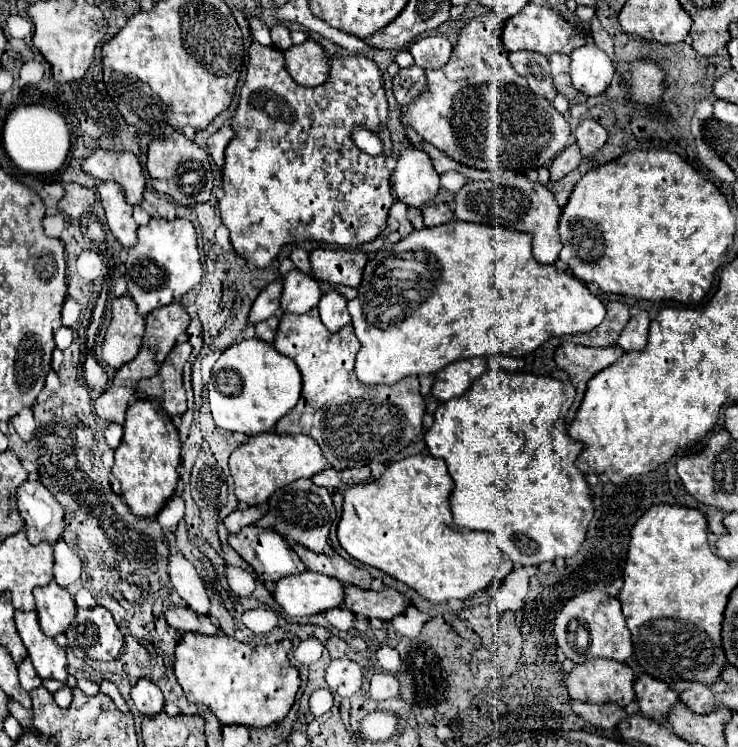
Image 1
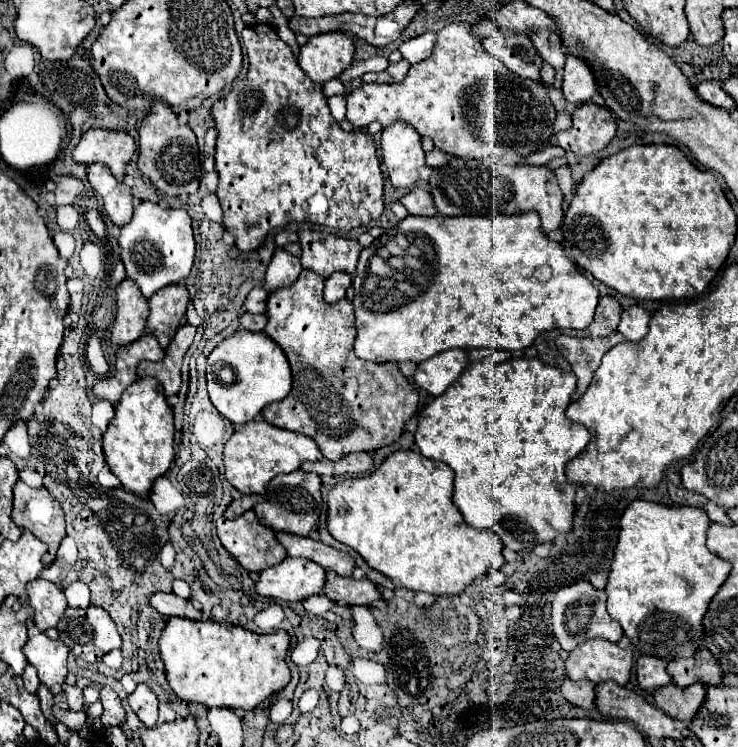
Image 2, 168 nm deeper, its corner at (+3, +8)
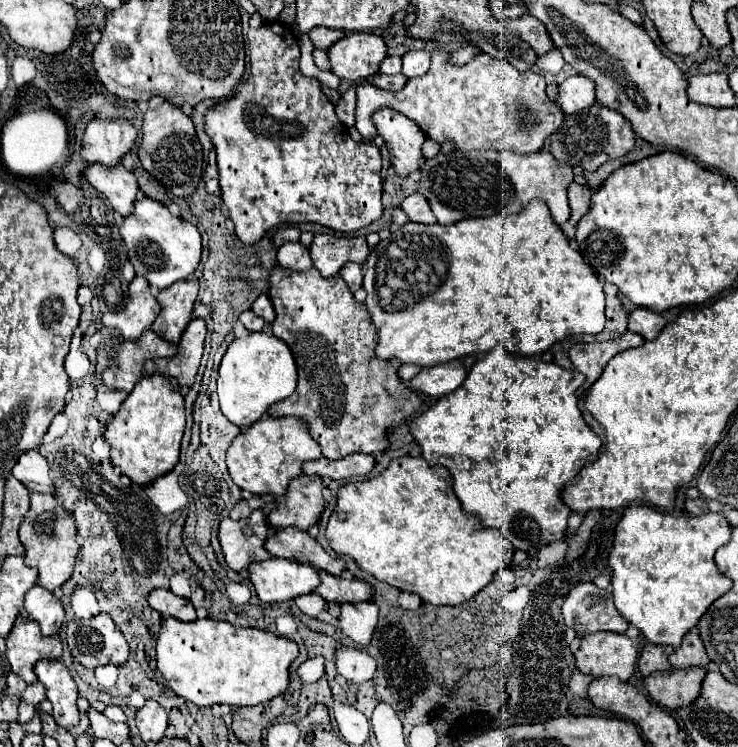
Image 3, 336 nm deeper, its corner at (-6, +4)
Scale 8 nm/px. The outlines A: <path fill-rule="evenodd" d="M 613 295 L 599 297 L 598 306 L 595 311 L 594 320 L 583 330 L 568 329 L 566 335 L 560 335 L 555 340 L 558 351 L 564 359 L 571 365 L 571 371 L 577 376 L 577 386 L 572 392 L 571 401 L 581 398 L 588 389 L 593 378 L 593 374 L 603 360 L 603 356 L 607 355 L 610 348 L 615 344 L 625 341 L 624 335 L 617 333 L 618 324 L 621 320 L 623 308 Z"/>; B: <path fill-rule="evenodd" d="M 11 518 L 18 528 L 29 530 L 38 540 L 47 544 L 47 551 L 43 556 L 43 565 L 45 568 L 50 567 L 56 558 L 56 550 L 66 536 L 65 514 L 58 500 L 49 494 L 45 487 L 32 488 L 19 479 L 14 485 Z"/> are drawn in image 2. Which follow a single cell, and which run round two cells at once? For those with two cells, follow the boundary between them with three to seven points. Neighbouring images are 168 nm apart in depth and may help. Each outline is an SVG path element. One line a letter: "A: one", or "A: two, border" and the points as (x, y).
A: two, border (616, 333), (614, 332), (602, 337), (566, 334)
B: one

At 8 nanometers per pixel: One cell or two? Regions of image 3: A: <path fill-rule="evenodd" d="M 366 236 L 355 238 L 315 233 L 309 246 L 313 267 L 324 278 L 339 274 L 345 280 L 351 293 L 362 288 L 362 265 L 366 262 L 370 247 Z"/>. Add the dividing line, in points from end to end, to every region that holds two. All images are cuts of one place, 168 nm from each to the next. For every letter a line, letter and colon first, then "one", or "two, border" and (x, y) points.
A: two, border (361, 265), (348, 262), (338, 273)

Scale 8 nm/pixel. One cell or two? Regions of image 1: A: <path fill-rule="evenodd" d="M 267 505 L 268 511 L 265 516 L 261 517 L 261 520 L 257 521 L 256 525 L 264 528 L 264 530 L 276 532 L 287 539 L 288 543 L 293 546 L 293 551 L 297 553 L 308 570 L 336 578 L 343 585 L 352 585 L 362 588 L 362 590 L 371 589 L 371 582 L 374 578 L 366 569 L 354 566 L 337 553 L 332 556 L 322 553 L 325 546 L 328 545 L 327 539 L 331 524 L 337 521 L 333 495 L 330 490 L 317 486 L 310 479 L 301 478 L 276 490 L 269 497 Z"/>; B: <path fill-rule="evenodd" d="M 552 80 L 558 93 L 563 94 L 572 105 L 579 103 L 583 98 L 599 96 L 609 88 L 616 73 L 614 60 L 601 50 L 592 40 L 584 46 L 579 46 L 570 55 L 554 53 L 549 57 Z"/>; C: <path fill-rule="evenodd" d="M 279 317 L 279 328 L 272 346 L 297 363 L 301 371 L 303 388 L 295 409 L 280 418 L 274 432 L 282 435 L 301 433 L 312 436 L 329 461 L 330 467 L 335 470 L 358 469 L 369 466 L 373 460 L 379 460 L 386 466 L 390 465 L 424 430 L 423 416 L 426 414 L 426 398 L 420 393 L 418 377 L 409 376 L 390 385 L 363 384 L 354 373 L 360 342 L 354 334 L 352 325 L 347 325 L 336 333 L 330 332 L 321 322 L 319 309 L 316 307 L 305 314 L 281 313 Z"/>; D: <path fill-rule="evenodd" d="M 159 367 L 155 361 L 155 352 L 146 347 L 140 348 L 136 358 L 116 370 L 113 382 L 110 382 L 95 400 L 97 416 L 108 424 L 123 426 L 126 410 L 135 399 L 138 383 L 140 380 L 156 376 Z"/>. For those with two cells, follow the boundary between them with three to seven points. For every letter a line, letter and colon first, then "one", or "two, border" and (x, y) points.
A: two, border (293, 546), (300, 544), (312, 551), (321, 553)
B: two, border (570, 55), (569, 76), (572, 85), (581, 96)
C: one
D: one

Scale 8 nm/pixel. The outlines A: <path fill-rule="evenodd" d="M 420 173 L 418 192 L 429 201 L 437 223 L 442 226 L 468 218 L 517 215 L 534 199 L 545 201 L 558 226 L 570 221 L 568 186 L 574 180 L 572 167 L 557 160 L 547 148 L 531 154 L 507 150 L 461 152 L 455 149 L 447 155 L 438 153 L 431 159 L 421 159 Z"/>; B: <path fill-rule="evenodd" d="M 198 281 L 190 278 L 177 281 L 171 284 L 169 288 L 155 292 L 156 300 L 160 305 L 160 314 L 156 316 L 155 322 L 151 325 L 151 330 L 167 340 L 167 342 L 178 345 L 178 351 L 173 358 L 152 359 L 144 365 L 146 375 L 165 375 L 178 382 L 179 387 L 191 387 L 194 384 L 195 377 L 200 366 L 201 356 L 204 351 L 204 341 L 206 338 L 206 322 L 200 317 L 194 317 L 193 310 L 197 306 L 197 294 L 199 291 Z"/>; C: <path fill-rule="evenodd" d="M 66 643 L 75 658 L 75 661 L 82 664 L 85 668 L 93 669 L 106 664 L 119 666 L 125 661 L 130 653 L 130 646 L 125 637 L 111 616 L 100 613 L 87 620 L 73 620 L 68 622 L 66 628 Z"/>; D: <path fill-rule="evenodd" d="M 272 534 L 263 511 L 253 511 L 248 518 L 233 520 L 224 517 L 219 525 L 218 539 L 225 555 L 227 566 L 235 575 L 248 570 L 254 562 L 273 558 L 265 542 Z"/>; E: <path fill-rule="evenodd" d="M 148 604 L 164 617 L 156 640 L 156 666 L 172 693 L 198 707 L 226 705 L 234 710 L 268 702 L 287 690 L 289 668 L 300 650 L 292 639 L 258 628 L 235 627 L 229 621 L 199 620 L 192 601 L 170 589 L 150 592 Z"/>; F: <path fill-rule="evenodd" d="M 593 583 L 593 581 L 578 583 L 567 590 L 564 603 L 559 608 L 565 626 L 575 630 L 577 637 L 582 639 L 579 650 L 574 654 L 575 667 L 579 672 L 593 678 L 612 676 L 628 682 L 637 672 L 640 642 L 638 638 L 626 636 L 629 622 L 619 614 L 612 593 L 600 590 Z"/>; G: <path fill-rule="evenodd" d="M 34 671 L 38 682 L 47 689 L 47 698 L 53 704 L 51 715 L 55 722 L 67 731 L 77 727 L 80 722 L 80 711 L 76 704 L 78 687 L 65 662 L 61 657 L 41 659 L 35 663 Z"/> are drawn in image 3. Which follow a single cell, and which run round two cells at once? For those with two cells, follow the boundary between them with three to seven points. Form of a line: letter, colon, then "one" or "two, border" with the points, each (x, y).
A: one
B: two, border (194, 317), (184, 328), (177, 341), (178, 344)
C: one
D: one
E: two, border (164, 617), (177, 617), (182, 621), (197, 619)
F: two, border (624, 634), (614, 631), (596, 631), (581, 638)
G: one

